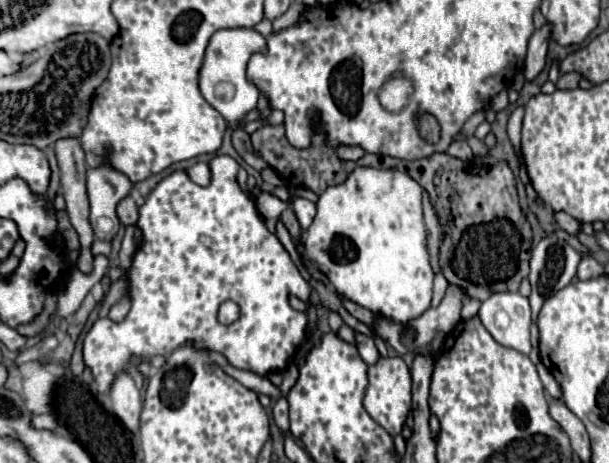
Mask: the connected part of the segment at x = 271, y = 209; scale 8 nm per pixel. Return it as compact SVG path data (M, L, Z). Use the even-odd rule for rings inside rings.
M261 192L257 198L255 198L255 204L257 204L257 210L261 212L261 216L263 216L263 220L265 220L265 224L267 224L267 228L271 230L271 232L275 232L275 222L277 222L277 218L281 216L281 212L290 206L291 202L283 202L283 200L279 200L277 196L273 196L273 194L269 194L269 192Z

